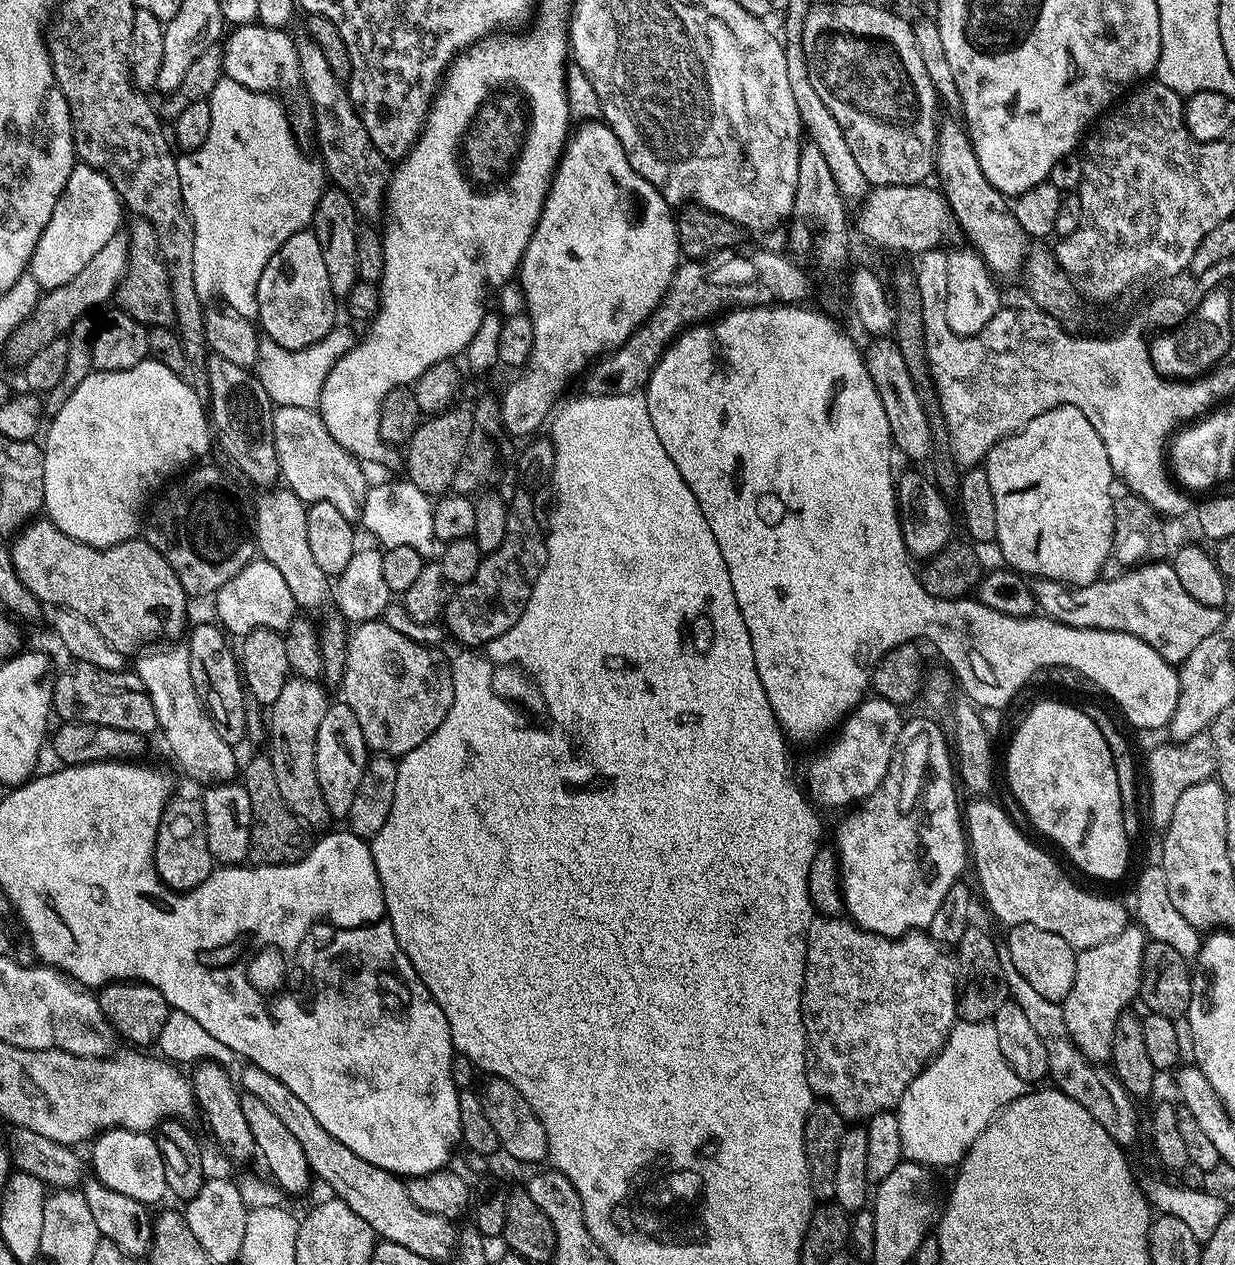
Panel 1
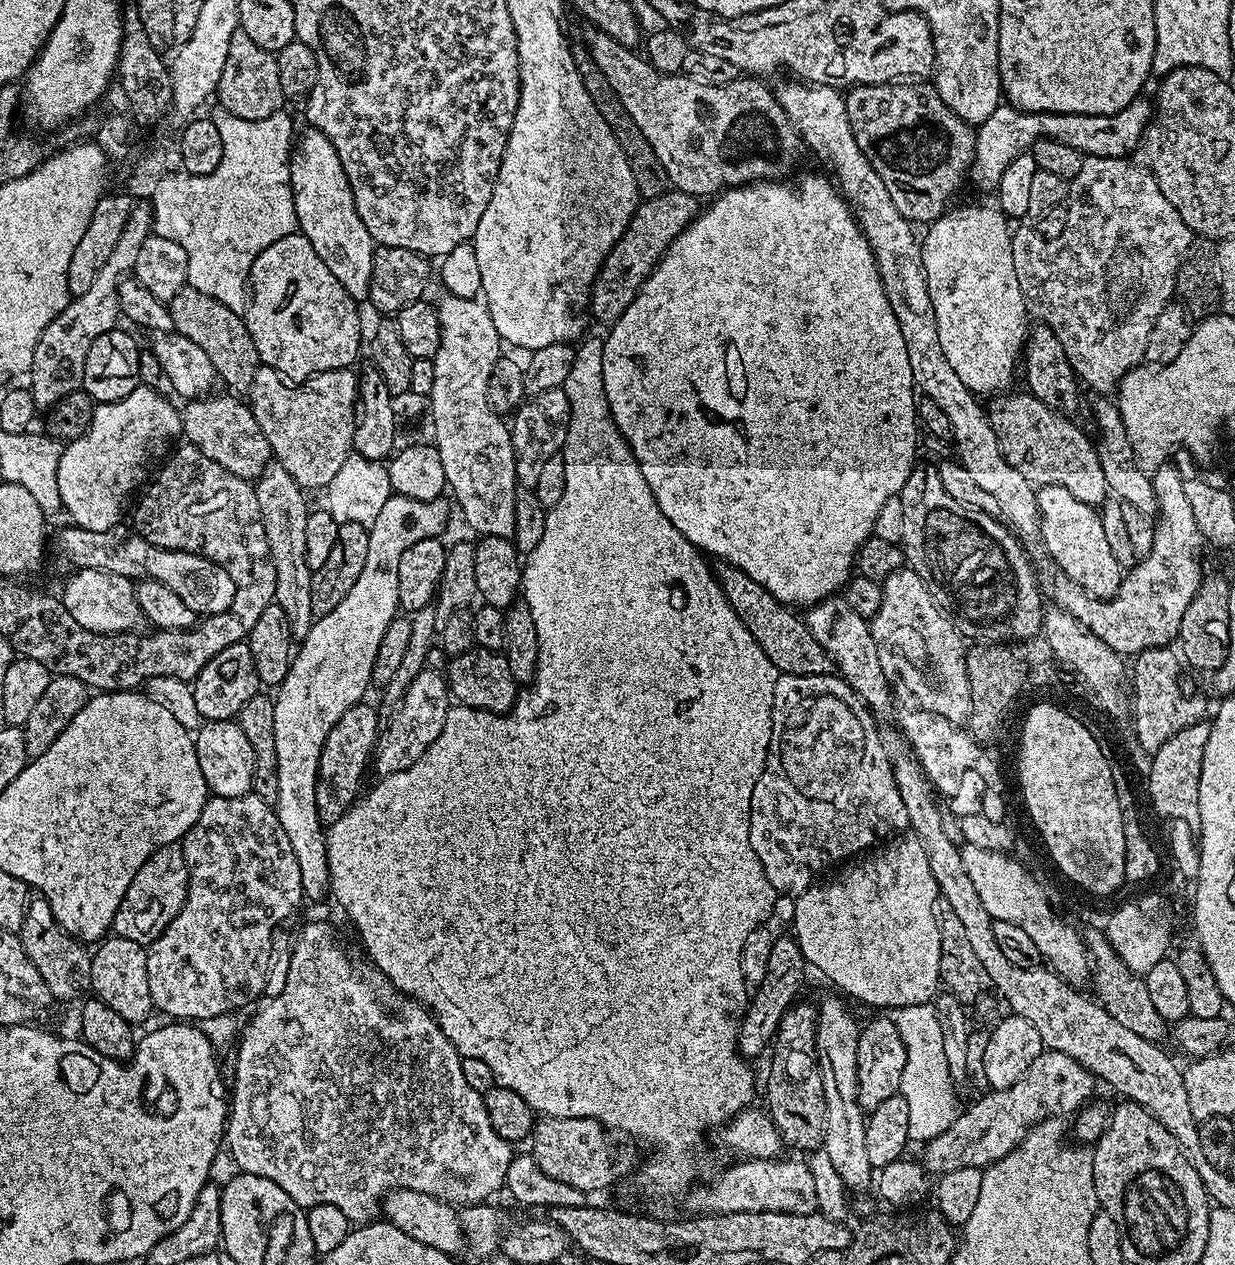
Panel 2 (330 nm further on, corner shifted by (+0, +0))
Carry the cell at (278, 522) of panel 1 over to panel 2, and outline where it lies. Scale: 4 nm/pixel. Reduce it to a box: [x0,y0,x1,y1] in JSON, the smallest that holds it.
[183,394,273,482]

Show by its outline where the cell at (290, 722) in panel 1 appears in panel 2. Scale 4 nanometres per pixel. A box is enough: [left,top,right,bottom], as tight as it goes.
[255,466,314,638]

